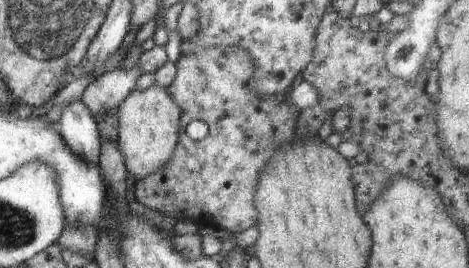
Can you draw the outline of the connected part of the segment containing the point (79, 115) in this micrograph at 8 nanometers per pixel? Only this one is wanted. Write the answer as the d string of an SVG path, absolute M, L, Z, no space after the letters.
M80 100L64 106L58 120L58 132L76 156L80 156L88 164L99 166L100 134L94 116L84 102Z

